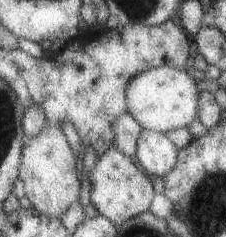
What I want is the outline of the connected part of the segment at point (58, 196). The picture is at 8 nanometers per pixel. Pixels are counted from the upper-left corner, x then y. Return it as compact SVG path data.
M46 124L34 138L28 136L23 148L19 179L24 183L25 196L40 214L61 218L80 198L80 178L76 154L58 126Z

